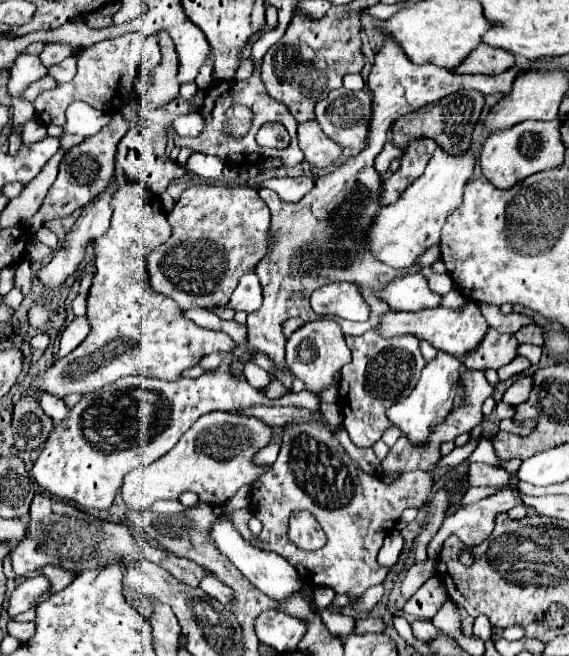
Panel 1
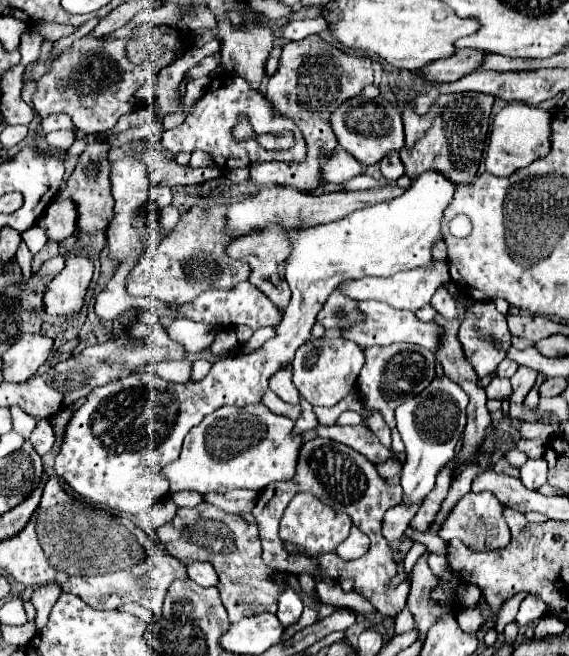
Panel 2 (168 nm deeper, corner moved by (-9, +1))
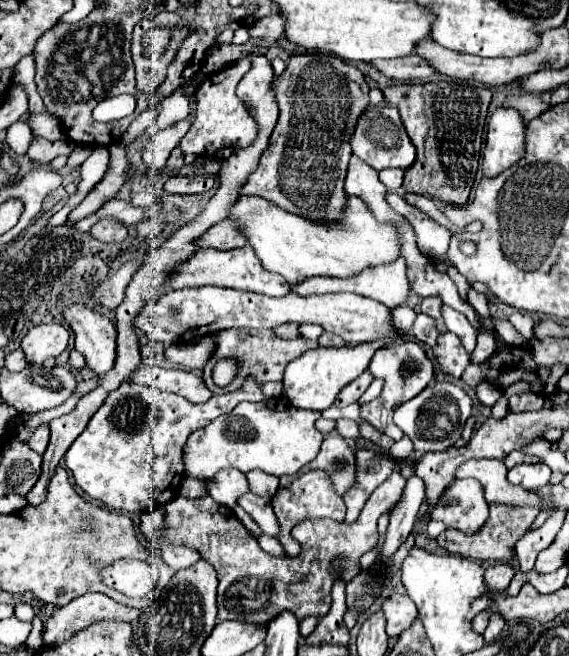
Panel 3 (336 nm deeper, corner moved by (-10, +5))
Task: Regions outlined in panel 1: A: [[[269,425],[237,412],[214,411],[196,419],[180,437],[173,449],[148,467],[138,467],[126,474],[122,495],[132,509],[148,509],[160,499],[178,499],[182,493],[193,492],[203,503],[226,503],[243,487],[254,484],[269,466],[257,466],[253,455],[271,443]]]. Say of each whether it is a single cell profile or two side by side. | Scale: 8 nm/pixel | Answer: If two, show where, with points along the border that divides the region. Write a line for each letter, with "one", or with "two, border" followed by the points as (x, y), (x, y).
A: one

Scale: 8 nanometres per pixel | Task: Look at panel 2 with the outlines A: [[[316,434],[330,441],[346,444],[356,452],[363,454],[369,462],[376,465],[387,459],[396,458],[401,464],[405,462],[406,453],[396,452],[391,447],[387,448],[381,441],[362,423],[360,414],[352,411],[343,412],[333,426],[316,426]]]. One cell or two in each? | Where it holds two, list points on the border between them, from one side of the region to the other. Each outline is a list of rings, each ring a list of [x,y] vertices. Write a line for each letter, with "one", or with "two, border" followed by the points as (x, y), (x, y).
A: two, border (336, 423), (339, 425), (362, 424)

